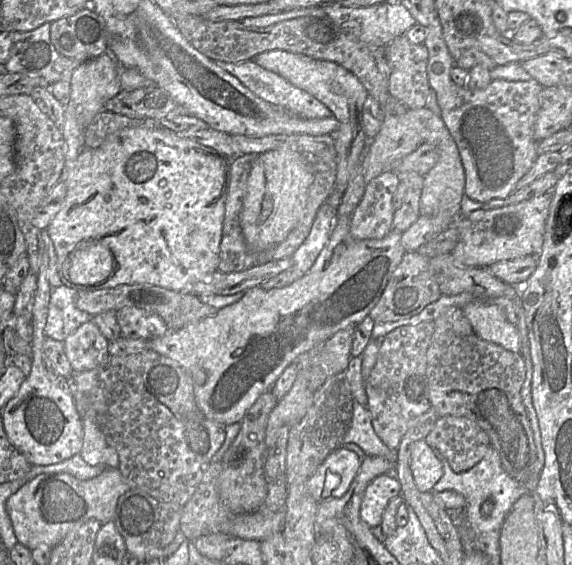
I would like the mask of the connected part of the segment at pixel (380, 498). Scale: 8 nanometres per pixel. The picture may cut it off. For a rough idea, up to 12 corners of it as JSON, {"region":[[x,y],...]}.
{"region":[[394,472],[366,488],[360,516],[378,526],[388,503],[401,495]]}

